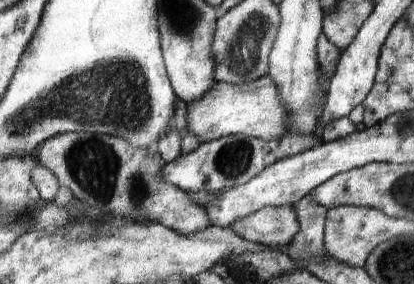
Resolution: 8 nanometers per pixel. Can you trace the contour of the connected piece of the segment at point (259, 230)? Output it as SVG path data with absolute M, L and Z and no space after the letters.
M292 205L271 206L239 217L234 227L229 227L247 241L259 243L273 251L288 247L300 229L296 209Z

